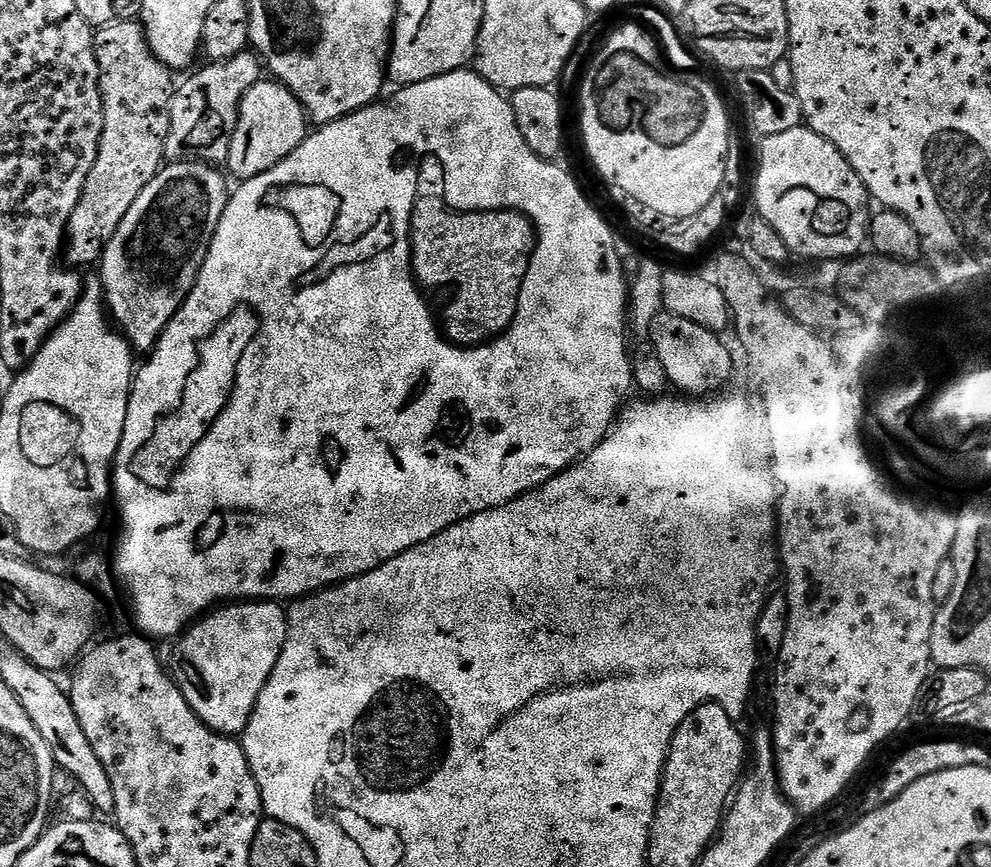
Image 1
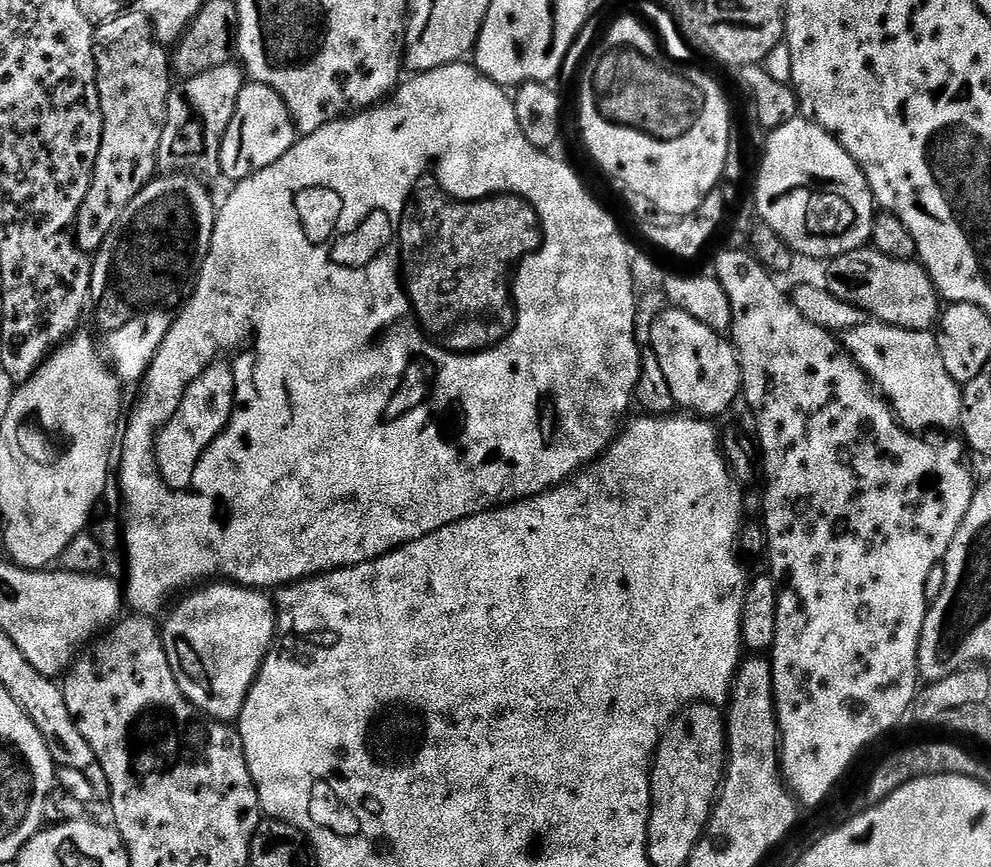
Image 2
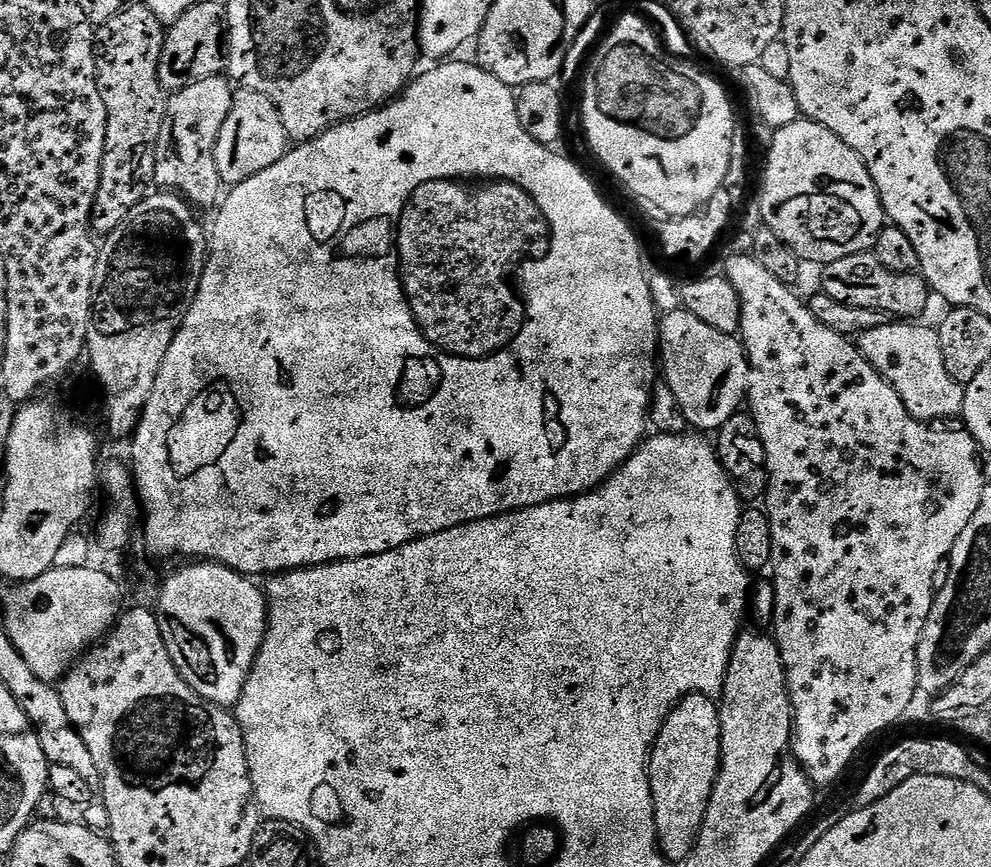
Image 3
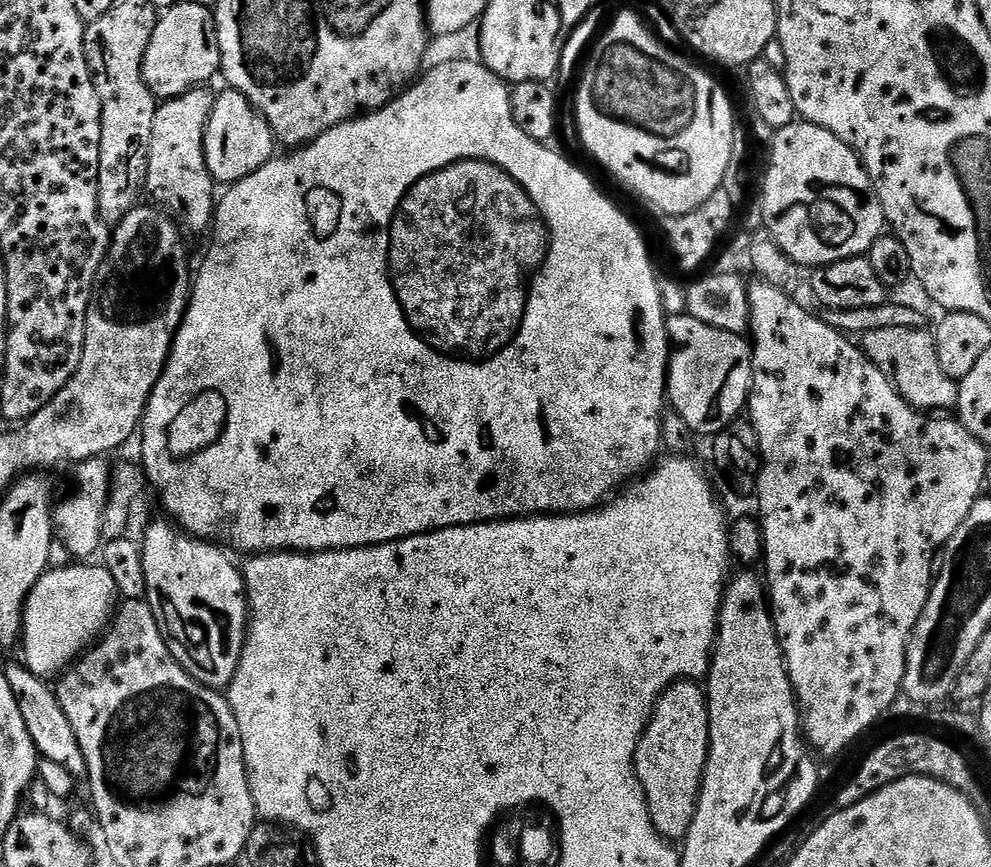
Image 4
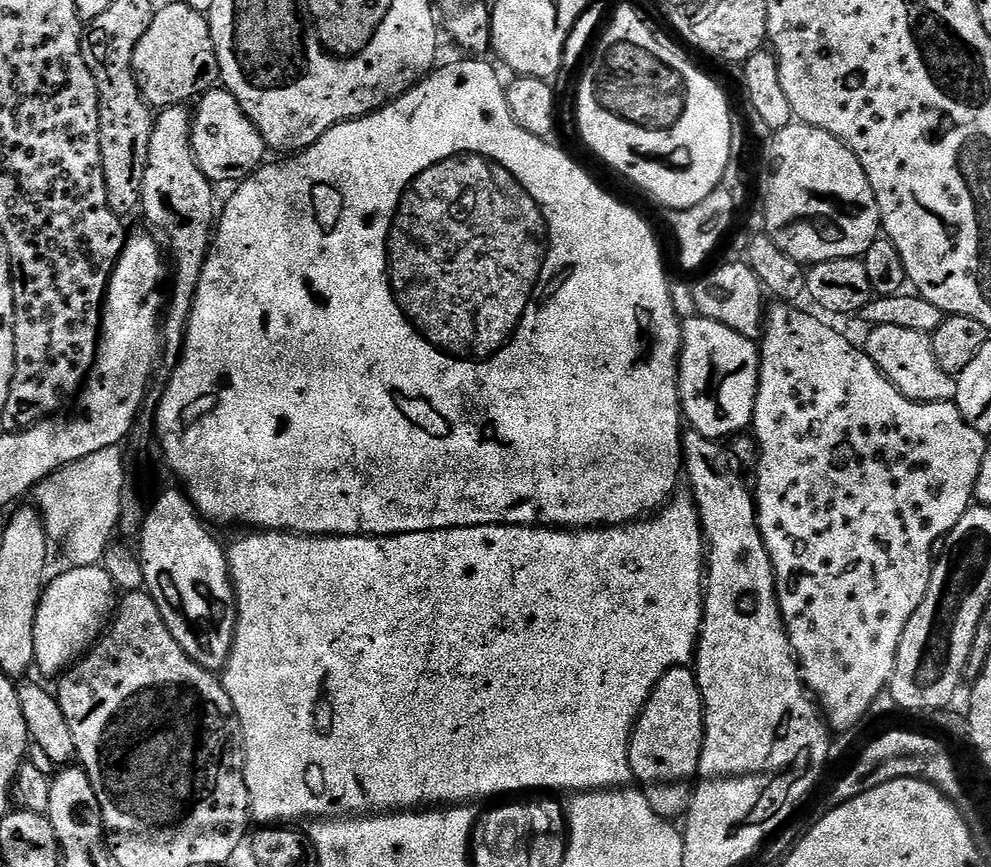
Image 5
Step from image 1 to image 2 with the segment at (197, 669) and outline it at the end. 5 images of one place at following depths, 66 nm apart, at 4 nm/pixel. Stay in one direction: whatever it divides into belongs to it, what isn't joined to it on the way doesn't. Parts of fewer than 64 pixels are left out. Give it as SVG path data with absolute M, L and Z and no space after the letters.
M212 582L200 586L191 594L185 595L180 605L162 624L164 649L170 658L174 678L186 694L186 698L199 712L214 720L225 722L239 721L240 711L246 702L248 692L254 686L256 676L268 651L278 640L278 604L267 591L259 588L244 588L231 582Z

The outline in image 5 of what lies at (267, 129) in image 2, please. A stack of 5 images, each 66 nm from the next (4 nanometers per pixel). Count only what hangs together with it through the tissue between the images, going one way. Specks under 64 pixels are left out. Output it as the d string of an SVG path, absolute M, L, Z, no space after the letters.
M209 90L199 97L199 104L200 109L195 109L192 121L192 152L202 174L216 186L247 180L266 160L262 134L227 90Z

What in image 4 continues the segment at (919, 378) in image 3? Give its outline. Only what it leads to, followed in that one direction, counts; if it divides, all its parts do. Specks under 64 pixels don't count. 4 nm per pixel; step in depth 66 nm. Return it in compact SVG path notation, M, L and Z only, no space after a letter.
M874 330L867 333L868 344L863 347L864 355L888 375L889 380L900 390L901 396L917 410L948 410L960 398L957 381L948 379L938 366L934 354L934 340L924 330Z

